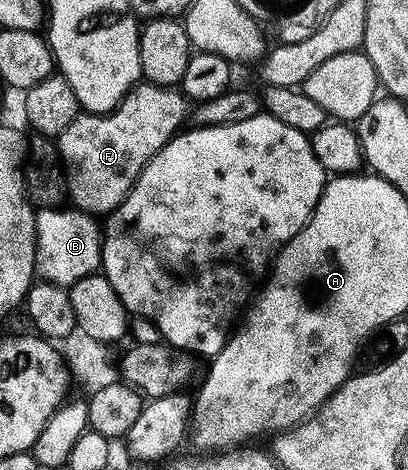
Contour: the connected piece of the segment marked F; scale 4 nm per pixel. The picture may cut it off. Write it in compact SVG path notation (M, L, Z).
M147 81L141 82L127 97L120 106L109 115L89 115L81 113L62 133L58 140L60 155L64 158L63 170L67 176L67 186L70 192L71 202L79 210L93 216L111 216L120 210L128 199L128 194L136 187L140 174L148 168L148 163L157 153L165 147L171 139L181 134L184 123L184 103L186 99L179 90L168 87L155 87Z

